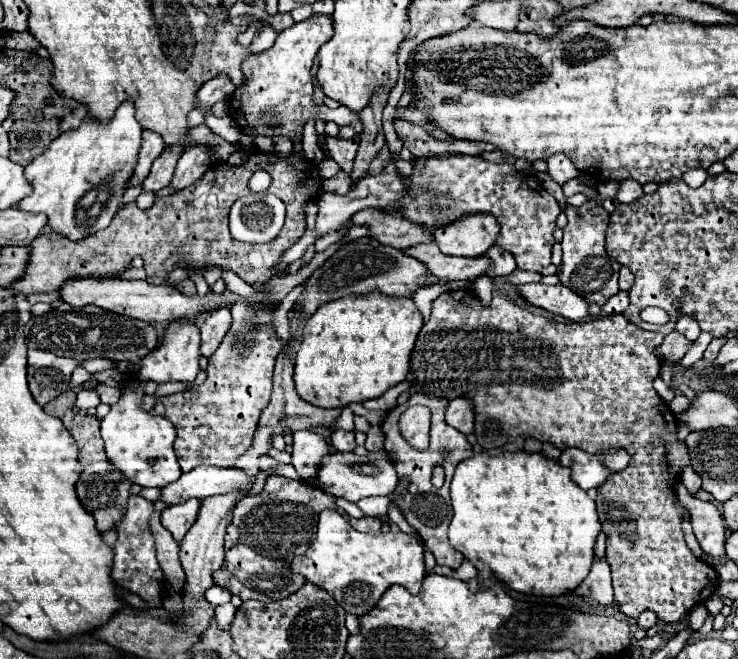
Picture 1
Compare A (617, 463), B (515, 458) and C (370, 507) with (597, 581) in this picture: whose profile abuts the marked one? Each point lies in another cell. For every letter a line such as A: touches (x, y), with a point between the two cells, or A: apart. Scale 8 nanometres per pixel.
A: apart
B: touches (586, 574)
C: apart

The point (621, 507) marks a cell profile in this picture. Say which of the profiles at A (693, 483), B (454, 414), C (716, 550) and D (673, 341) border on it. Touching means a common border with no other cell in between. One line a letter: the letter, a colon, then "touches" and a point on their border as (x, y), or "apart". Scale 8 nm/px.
A: touches (681, 473)
B: touches (472, 409)
C: touches (678, 500)
D: touches (655, 353)

